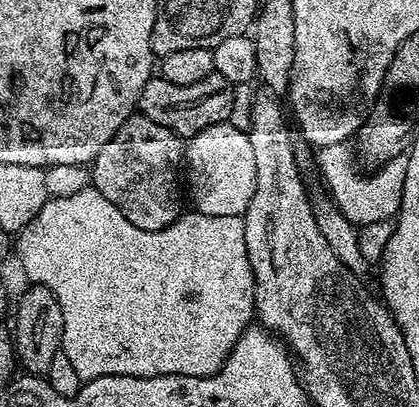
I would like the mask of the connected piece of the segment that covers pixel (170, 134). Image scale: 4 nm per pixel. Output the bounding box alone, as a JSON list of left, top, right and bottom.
[91,113,185,231]

